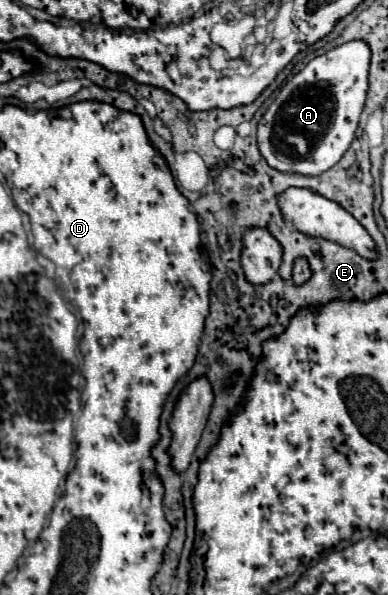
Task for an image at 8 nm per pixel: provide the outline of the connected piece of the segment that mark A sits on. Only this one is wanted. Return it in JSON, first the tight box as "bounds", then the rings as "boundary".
{"bounds":[258,39,368,175],"boundary":[[[354,39],[314,57],[278,93],[258,123],[258,149],[270,167],[284,173],[320,175],[348,151],[368,91],[368,43]]]}

